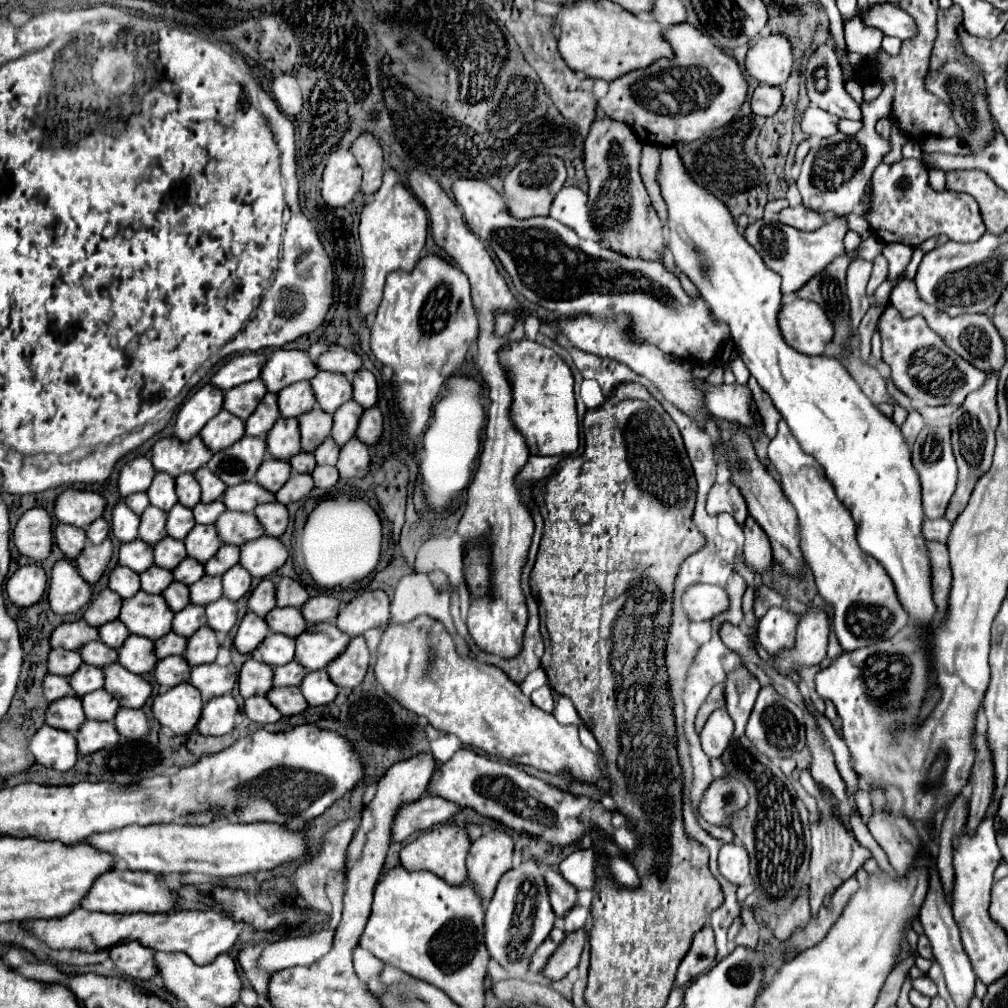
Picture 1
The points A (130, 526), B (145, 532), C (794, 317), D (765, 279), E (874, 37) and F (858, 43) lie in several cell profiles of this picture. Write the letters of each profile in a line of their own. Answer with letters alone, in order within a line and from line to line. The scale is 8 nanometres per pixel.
A
B
C
D
E F

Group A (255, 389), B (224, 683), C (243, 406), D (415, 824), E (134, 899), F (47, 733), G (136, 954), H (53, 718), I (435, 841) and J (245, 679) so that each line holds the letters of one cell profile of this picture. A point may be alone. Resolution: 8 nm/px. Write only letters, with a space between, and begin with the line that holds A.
A C
B
D
E
F
G
H
I
J

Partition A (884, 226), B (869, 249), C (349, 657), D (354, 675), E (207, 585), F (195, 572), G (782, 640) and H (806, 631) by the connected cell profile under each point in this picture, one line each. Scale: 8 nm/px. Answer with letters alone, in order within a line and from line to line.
A
B
C D
E
F
G
H

